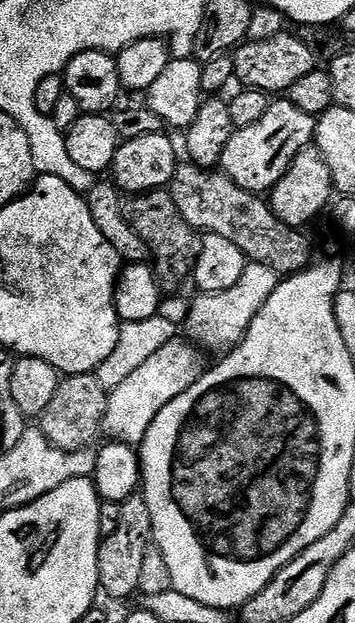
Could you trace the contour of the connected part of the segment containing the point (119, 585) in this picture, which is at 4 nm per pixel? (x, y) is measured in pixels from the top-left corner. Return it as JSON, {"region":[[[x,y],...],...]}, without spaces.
{"region":[[[133,497],[119,504],[120,516],[116,519],[116,528],[103,536],[104,544],[94,551],[94,565],[98,569],[100,591],[112,599],[128,599],[138,592],[138,580],[142,564],[146,557],[146,549],[153,546],[152,510],[142,497]]]}

